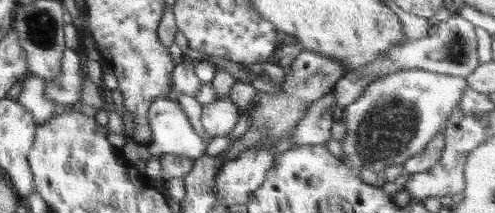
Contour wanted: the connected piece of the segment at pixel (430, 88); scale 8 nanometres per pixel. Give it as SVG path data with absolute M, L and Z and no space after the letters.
M418 68L394 72L369 83L362 95L343 109L341 121L346 127L346 138L340 143L344 152L340 163L352 169L357 176L364 166L368 166L373 172L379 172L392 165L404 164L410 157L422 153L428 143L436 137L438 131L445 127L450 114L461 102L466 88L465 77L434 73Z

